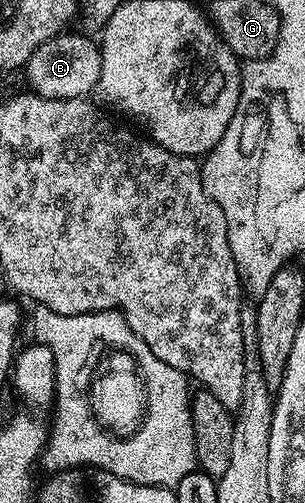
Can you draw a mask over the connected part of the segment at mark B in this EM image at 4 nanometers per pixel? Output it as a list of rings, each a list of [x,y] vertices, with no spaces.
[[[73,32],[60,33],[47,43],[43,43],[23,66],[23,74],[25,73],[26,79],[29,80],[28,88],[37,96],[47,99],[71,99],[85,97],[96,90],[101,70],[101,51],[98,42],[84,32]]]

